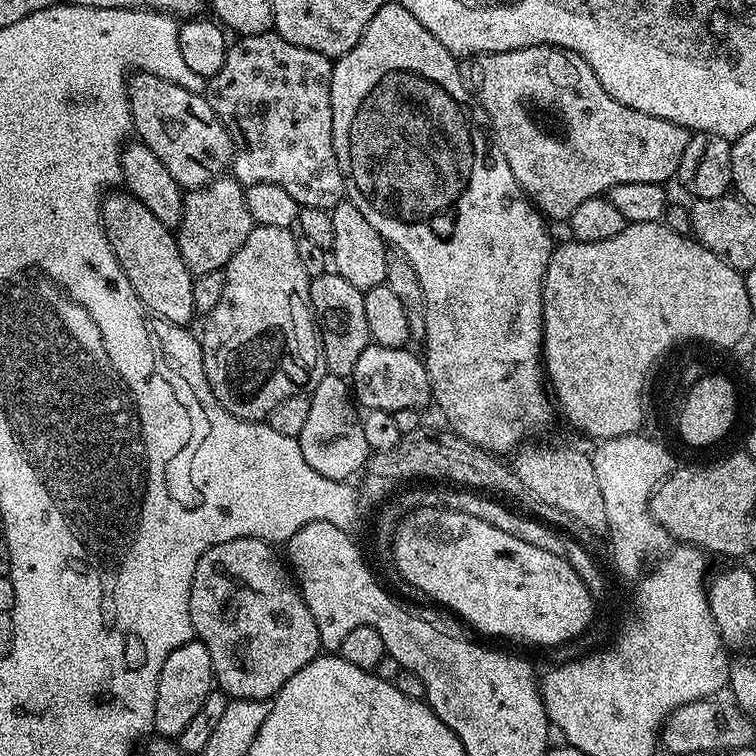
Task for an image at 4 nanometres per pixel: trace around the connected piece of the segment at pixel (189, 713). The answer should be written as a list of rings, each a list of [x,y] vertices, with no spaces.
[[[195,638],[178,646],[178,650],[174,650],[174,654],[170,654],[166,662],[162,662],[162,674],[158,674],[152,723],[155,735],[160,738],[179,738],[182,730],[190,726],[190,718],[194,718],[194,714],[202,710],[206,698],[213,690],[214,677],[210,650],[206,650],[204,643]]]

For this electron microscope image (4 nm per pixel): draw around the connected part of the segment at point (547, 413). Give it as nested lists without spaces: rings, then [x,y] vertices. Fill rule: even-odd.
[[[389,2],[386,6],[382,6],[382,10],[378,10],[378,14],[374,14],[374,18],[370,18],[370,22],[366,26],[366,30],[362,34],[360,41],[345,56],[339,57],[332,66],[334,154],[338,158],[338,166],[344,175],[344,191],[348,201],[356,207],[358,214],[362,214],[362,218],[366,218],[366,222],[370,222],[370,226],[374,226],[374,230],[384,240],[385,245],[391,246],[399,255],[406,257],[412,263],[414,270],[418,274],[418,282],[422,282],[422,290],[426,298],[426,330],[424,331],[424,339],[422,341],[422,347],[424,347],[422,359],[426,374],[430,378],[432,399],[435,407],[438,406],[444,411],[444,416],[448,419],[447,427],[455,432],[456,435],[464,440],[468,440],[474,446],[484,449],[485,452],[504,454],[500,452],[510,451],[509,453],[511,453],[513,450],[519,449],[525,442],[531,441],[528,440],[531,436],[536,436],[539,432],[546,431],[548,423],[552,420],[552,412],[554,416],[554,400],[550,395],[549,389],[546,387],[546,364],[542,359],[544,355],[544,275],[548,269],[548,260],[552,256],[554,239],[552,240],[551,234],[548,233],[547,226],[549,227],[549,225],[546,223],[540,209],[529,200],[528,195],[518,186],[518,182],[514,178],[514,174],[511,172],[506,158],[500,153],[499,147],[490,139],[488,133],[490,128],[488,115],[484,112],[484,107],[480,105],[479,99],[474,95],[473,89],[469,85],[469,89],[464,85],[464,80],[460,77],[460,68],[456,64],[459,64],[457,57],[453,56],[450,50],[446,50],[446,46],[442,46],[442,42],[438,42],[438,38],[434,38],[434,34],[430,34],[430,30],[426,30],[426,26],[422,26],[422,22],[418,22],[418,18],[414,18],[414,14],[410,14],[410,10],[406,10],[406,6],[402,6],[398,2]]]

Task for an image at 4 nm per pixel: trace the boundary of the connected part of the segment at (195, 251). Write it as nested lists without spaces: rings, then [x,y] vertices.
[[[221,174],[206,187],[193,188],[185,195],[184,209],[174,235],[182,262],[186,262],[193,277],[198,277],[223,270],[242,242],[246,242],[253,227],[245,189],[239,180]]]

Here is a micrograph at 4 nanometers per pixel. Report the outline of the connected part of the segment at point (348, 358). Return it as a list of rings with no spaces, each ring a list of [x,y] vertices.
[[[329,270],[321,276],[311,277],[310,302],[320,329],[325,369],[334,375],[351,377],[362,350],[368,348],[372,339],[370,326],[366,326],[364,292],[351,282],[346,282],[346,278],[339,276],[335,270]]]

